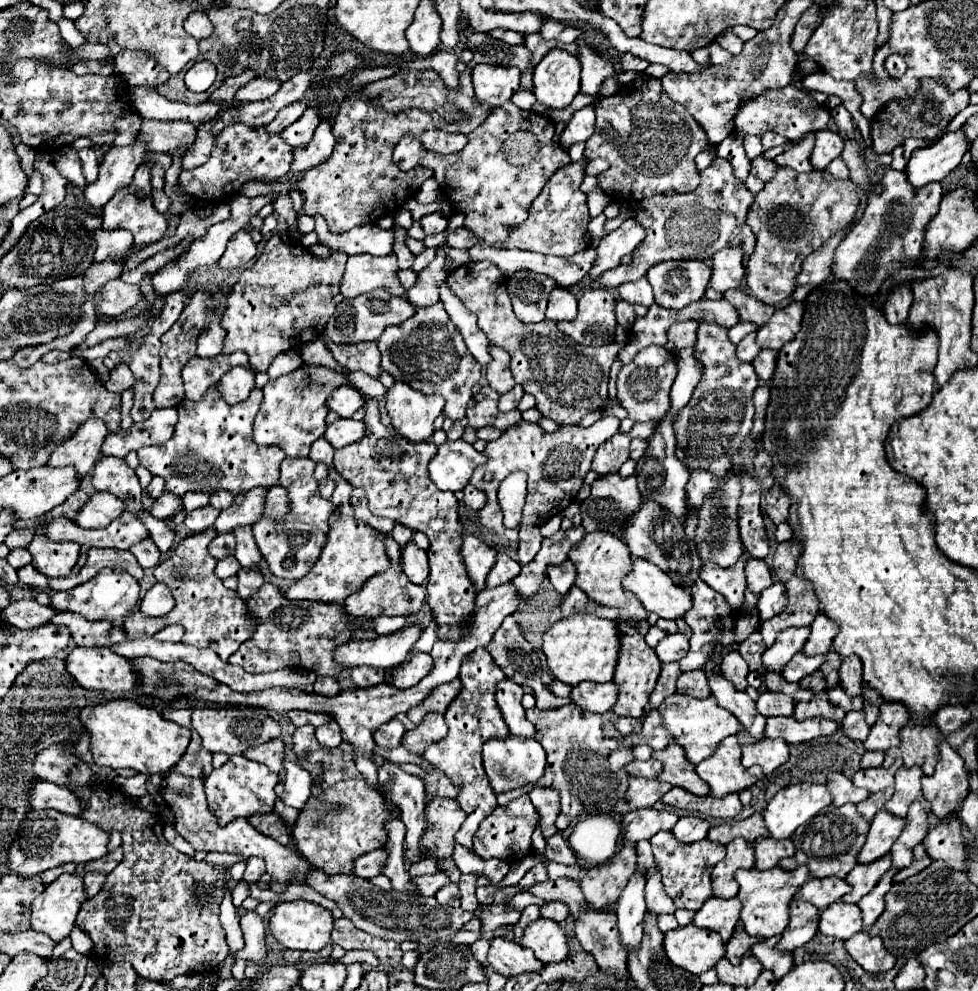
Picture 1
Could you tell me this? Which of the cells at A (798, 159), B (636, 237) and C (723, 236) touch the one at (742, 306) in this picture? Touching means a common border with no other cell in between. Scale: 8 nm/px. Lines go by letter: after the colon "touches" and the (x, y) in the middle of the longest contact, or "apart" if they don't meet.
A: apart
B: apart
C: apart

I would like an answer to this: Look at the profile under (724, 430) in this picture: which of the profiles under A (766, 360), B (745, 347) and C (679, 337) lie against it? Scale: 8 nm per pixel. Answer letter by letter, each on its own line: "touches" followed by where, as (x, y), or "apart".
A: touches (754, 371)
B: touches (739, 358)
C: touches (695, 334)

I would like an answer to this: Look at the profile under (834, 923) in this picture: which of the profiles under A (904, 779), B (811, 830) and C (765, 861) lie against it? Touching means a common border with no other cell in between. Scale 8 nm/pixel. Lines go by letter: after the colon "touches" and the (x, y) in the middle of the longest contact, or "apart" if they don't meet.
A: apart
B: apart
C: apart

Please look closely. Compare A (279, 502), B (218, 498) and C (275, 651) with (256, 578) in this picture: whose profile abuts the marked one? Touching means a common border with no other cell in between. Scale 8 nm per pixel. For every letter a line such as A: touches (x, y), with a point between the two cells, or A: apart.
A: apart
B: apart
C: touches (255, 592)

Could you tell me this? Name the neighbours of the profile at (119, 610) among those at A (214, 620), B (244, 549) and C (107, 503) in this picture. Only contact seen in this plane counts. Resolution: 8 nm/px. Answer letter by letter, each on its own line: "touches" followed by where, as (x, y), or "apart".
A: touches (128, 615)
B: apart
C: apart

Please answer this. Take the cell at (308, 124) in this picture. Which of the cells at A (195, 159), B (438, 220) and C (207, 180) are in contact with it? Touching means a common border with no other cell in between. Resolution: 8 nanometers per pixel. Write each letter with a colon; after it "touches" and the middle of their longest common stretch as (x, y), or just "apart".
A: apart
B: apart
C: touches (285, 142)

